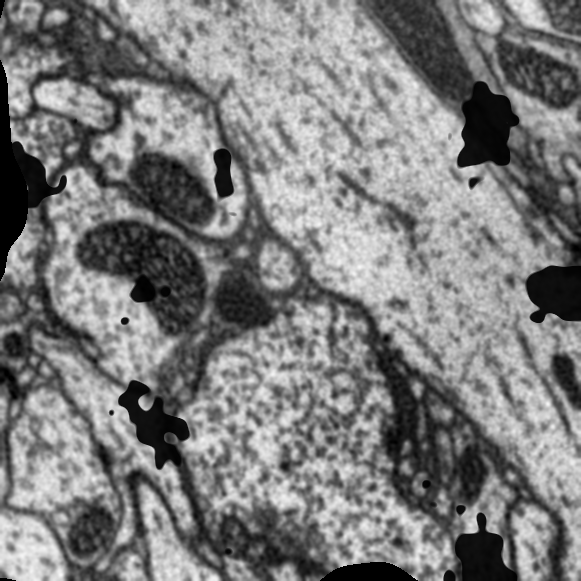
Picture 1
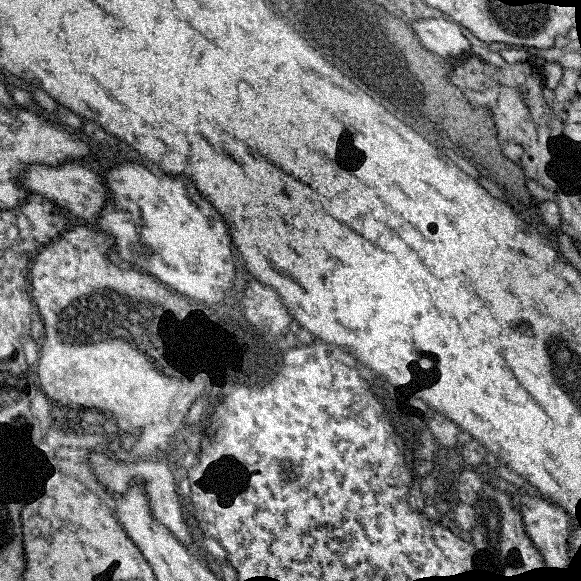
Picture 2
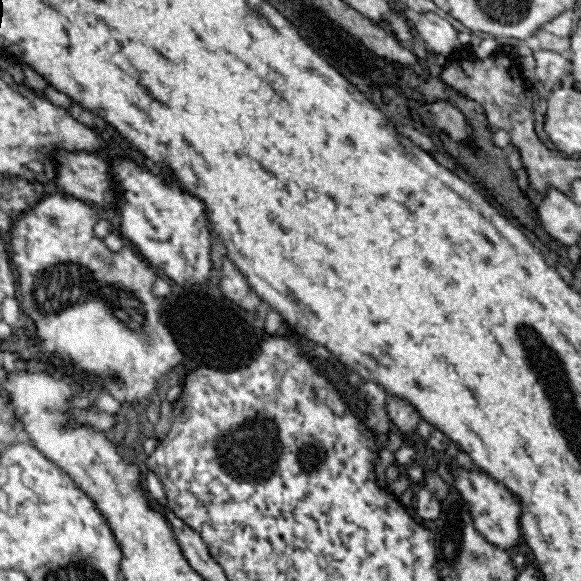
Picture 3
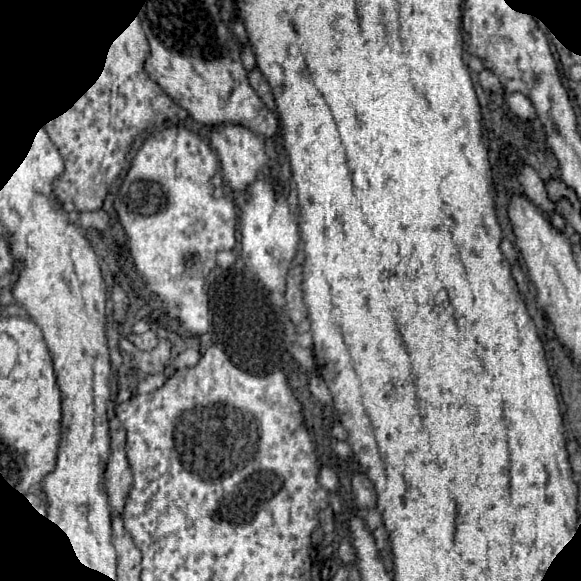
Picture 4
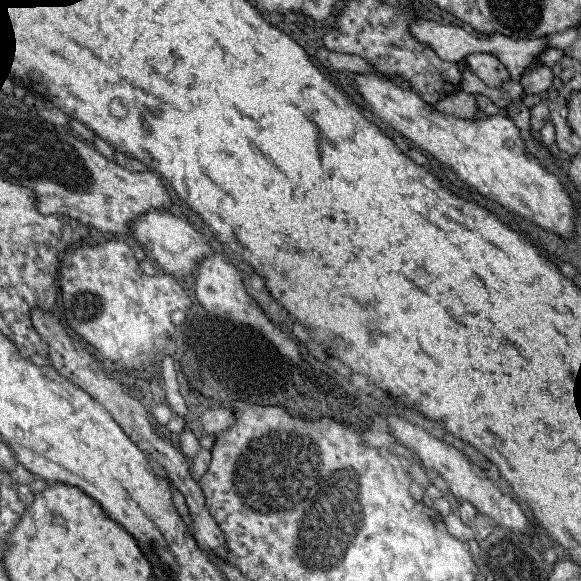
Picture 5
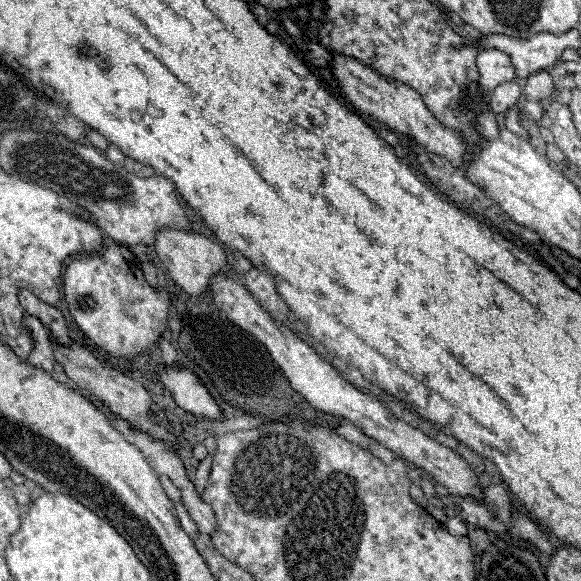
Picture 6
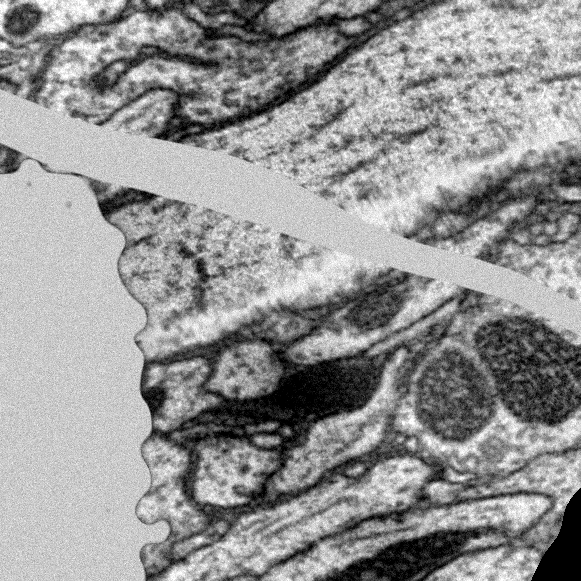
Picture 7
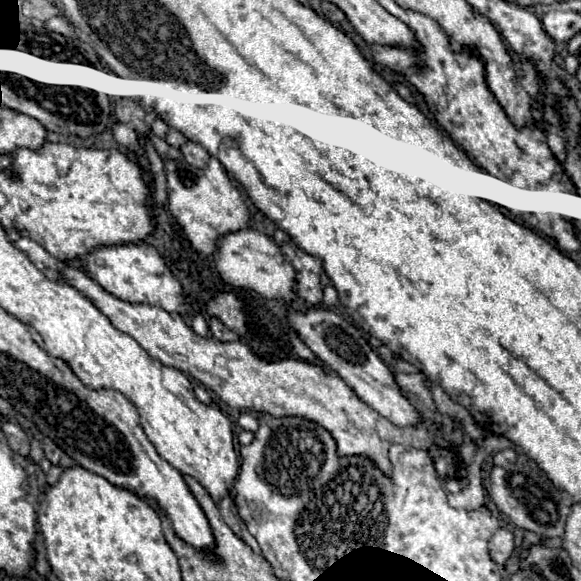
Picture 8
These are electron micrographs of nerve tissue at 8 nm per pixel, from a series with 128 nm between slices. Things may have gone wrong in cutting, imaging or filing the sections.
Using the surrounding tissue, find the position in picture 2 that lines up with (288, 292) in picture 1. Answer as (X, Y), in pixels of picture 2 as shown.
(280, 335)

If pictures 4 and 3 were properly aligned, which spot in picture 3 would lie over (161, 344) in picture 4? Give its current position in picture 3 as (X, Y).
(149, 397)

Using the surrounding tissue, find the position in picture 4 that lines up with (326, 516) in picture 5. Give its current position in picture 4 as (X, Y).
(225, 504)

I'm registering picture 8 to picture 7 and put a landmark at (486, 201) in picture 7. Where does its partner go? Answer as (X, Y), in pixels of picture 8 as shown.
(456, 414)

